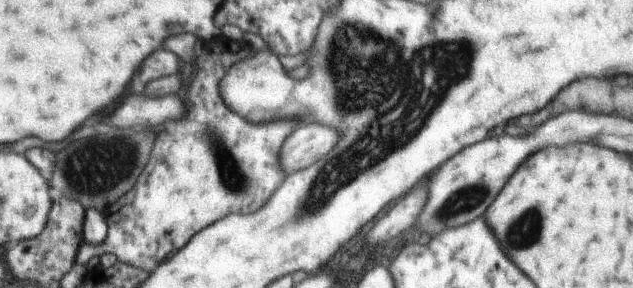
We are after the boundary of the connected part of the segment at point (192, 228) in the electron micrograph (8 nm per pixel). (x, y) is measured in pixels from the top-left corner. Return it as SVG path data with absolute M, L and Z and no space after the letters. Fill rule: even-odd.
M218 36L216 40L216 44L204 48L204 52L196 58L196 74L192 73L192 82L182 90L187 113L164 124L164 130L160 130L155 138L148 164L138 182L135 182L136 186L105 210L107 237L102 244L84 242L84 250L80 250L80 264L86 265L93 256L112 253L118 261L152 271L160 261L183 249L196 233L202 232L213 222L231 214L248 214L263 207L270 194L285 181L288 173L281 170L279 152L288 133L302 123L294 120L251 123L242 115L230 111L221 99L219 80L235 62L255 52L244 41L224 40L224 36Z

